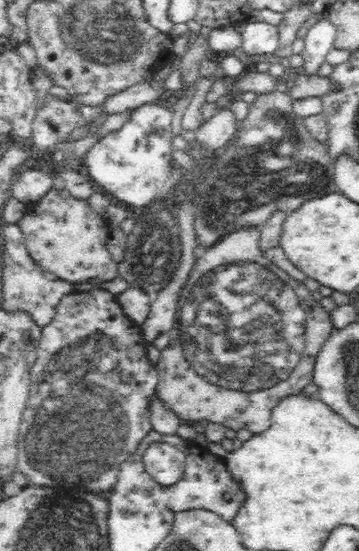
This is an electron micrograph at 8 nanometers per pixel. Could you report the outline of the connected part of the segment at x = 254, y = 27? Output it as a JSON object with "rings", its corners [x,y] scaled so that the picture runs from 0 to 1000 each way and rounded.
{"rings":[[[685,40],[674,87],[696,102],[763,96],[777,87],[777,49],[749,40]]]}

